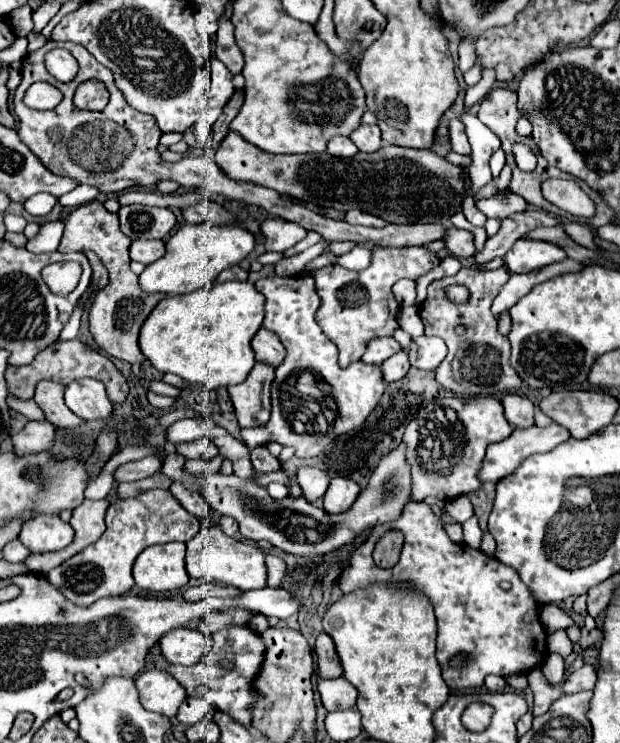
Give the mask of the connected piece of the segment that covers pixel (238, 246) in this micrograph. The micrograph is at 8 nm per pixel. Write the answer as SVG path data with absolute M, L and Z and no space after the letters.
M184 224L166 242L166 254L154 264L148 264L146 270L140 274L140 286L144 292L164 292L164 294L194 292L214 282L222 270L244 260L254 246L256 246L254 234L248 228L242 228L242 224L224 224L224 226Z

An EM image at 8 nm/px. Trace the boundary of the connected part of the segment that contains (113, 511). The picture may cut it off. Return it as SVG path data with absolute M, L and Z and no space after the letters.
M148 490L138 498L112 502L106 510L106 532L94 544L50 570L46 578L70 602L90 606L104 596L120 596L132 588L132 564L144 548L164 542L188 542L198 532L200 520L188 514L168 490Z

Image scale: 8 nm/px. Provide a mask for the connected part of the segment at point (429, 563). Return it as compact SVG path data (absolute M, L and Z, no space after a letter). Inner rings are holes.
M410 502L396 522L376 526L368 540L350 556L350 566L340 574L340 588L348 594L370 582L398 580L414 582L428 594L434 606L438 620L436 658L444 682L450 688L476 688L484 684L484 676L488 674L508 676L514 672L530 672L544 662L548 654L546 632L538 620L538 606L518 574L476 548L454 544L444 530L444 522L434 516L426 502ZM390 530L400 530L404 534L400 560L392 568L378 568L372 560L372 550ZM504 580L512 584L508 590L500 586ZM458 652L468 654L470 662L464 668L454 670L448 666L448 658Z

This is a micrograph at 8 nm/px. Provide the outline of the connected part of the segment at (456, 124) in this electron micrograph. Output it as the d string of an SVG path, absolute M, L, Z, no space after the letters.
M452 120L450 122L450 144L452 144L454 152L464 154L464 156L470 154L470 142L468 142L464 124L460 120Z

